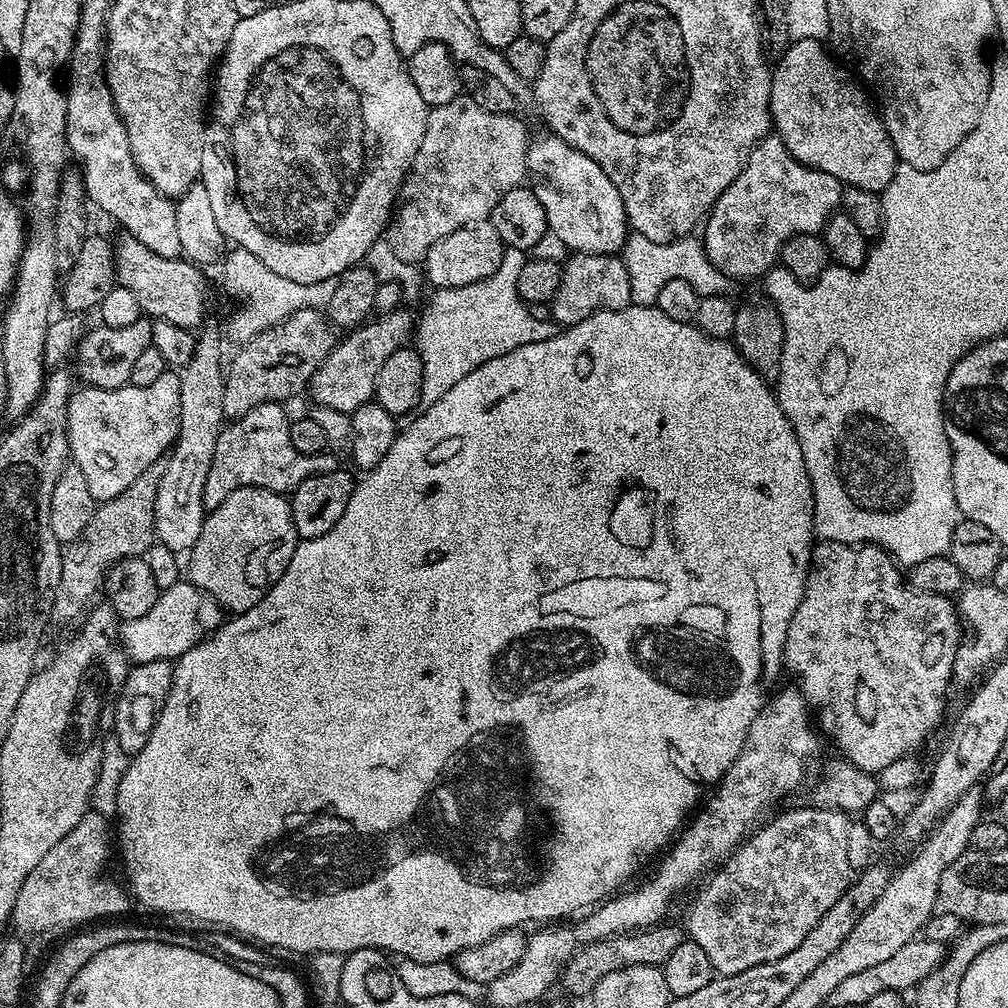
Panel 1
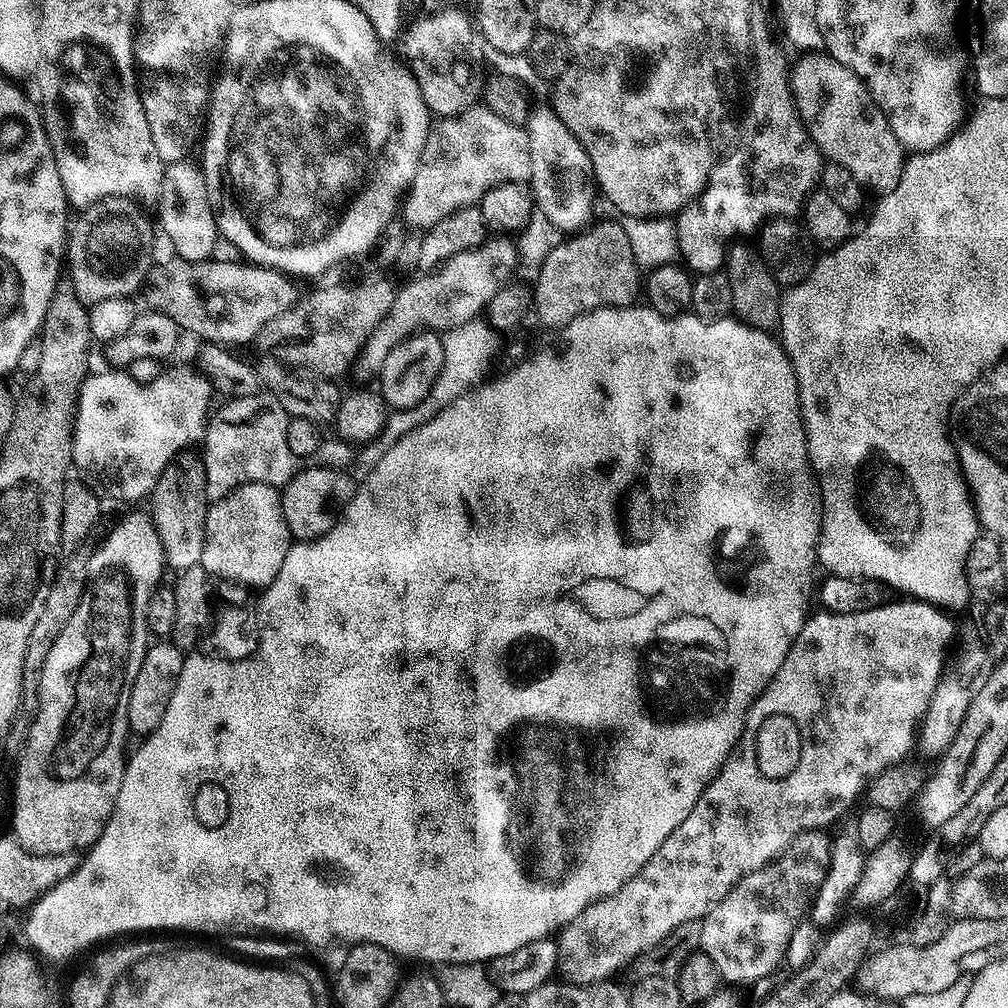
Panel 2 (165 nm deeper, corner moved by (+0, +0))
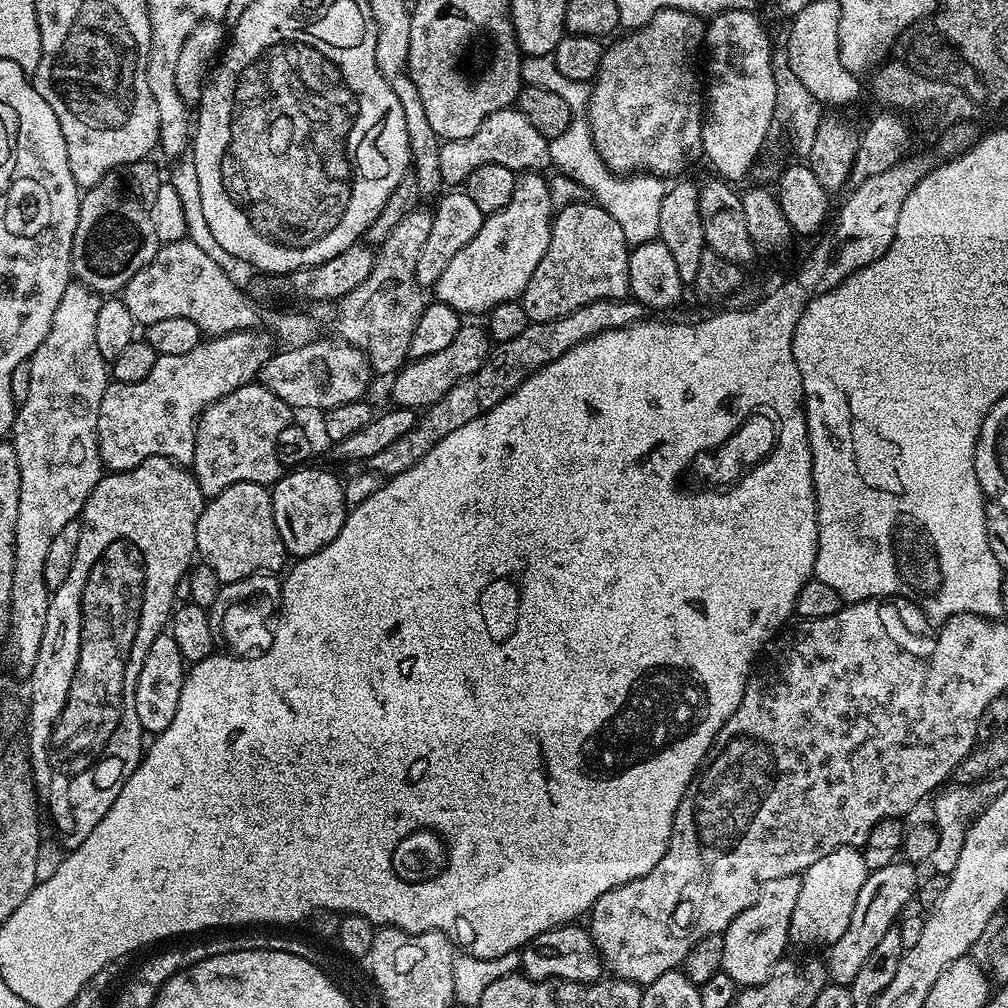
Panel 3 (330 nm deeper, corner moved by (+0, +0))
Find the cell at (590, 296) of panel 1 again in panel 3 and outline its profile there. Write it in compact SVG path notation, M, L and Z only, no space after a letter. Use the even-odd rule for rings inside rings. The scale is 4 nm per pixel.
M583 202L561 207L552 221L550 246L546 246L546 254L542 254L542 262L538 262L538 270L534 270L522 297L529 321L541 324L570 314L578 310L578 306L586 306L586 302L625 299L629 295L629 251L630 245L626 242L626 234L622 234L622 226L618 226L618 222L614 222L614 218L610 218L599 204Z

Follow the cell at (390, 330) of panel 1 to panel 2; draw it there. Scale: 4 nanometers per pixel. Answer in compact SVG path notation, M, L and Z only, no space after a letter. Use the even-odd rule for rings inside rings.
M496 234L485 239L479 248L454 254L445 264L427 273L417 275L417 280L409 282L396 293L394 306L387 318L376 328L376 333L368 340L360 354L358 369L364 376L375 377L386 354L398 346L408 336L421 330L445 333L449 328L457 328L466 322L477 319L487 309L488 303L501 288L508 287L517 275L517 241L504 234Z

